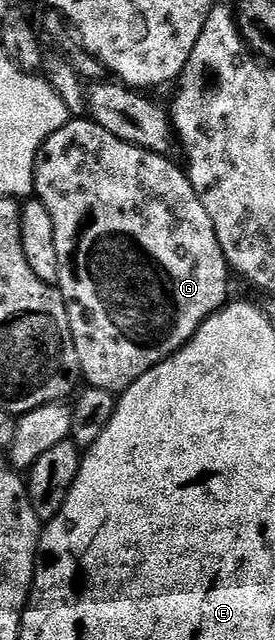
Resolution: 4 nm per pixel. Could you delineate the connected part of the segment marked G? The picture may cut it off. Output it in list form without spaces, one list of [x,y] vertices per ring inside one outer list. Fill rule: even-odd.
[[[77,116],[70,120],[66,126],[59,128],[59,132],[52,134],[52,136],[41,145],[41,150],[37,154],[37,163],[33,169],[33,189],[35,191],[36,201],[45,205],[47,212],[51,212],[51,220],[55,223],[55,252],[59,252],[59,272],[57,273],[56,285],[61,291],[61,295],[65,301],[65,307],[67,308],[67,316],[69,317],[71,332],[75,340],[75,352],[79,356],[79,368],[81,369],[82,379],[84,379],[89,386],[106,390],[114,396],[120,395],[131,384],[135,384],[135,380],[139,380],[139,376],[151,372],[151,368],[155,368],[163,360],[167,360],[172,354],[183,349],[195,336],[198,328],[202,326],[213,313],[226,305],[231,298],[231,295],[229,295],[229,278],[231,279],[229,262],[223,256],[223,248],[219,248],[219,240],[215,236],[215,228],[211,224],[211,216],[207,216],[207,208],[203,208],[203,204],[199,204],[199,196],[195,196],[195,188],[191,188],[189,175],[185,173],[184,169],[182,169],[178,163],[176,166],[175,163],[168,162],[169,160],[166,155],[152,154],[150,150],[144,150],[135,144],[127,144],[123,140],[111,136],[111,132],[107,132],[107,128],[103,128],[99,123],[90,120],[88,117]]]

